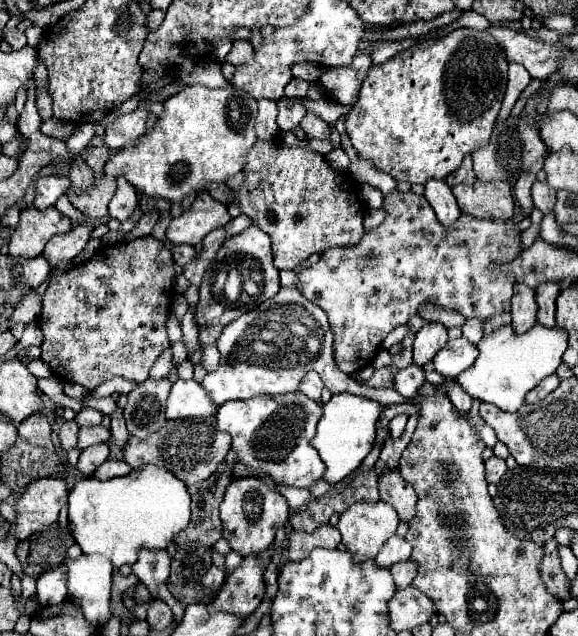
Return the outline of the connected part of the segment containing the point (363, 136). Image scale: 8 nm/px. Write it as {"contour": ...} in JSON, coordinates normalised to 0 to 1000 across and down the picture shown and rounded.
{"contour":[[[791,44],[791,47],[777,50],[773,57],[753,63],[749,69],[718,69],[718,72],[690,82],[687,88],[673,91],[659,104],[645,104],[621,142],[621,157],[611,164],[611,170],[600,179],[597,201],[600,201],[600,211],[604,211],[607,226],[618,236],[618,242],[625,248],[638,252],[652,267],[676,274],[687,286],[735,289],[742,280],[770,280],[773,274],[787,270],[798,261],[798,252],[804,242],[815,242],[815,239],[843,230],[853,195],[860,189],[860,179],[863,179],[863,170],[870,160],[870,151],[874,151],[874,138],[877,138],[877,94],[867,85],[863,72],[849,63],[849,57],[843,50],[829,50],[829,47],[815,47],[815,44]]]}

